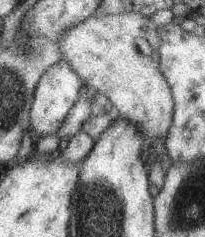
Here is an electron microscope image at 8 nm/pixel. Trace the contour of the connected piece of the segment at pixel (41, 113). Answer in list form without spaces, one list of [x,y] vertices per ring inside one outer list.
[[[64,59],[49,66],[33,90],[29,128],[42,137],[54,135],[67,110],[80,96],[81,82]]]

